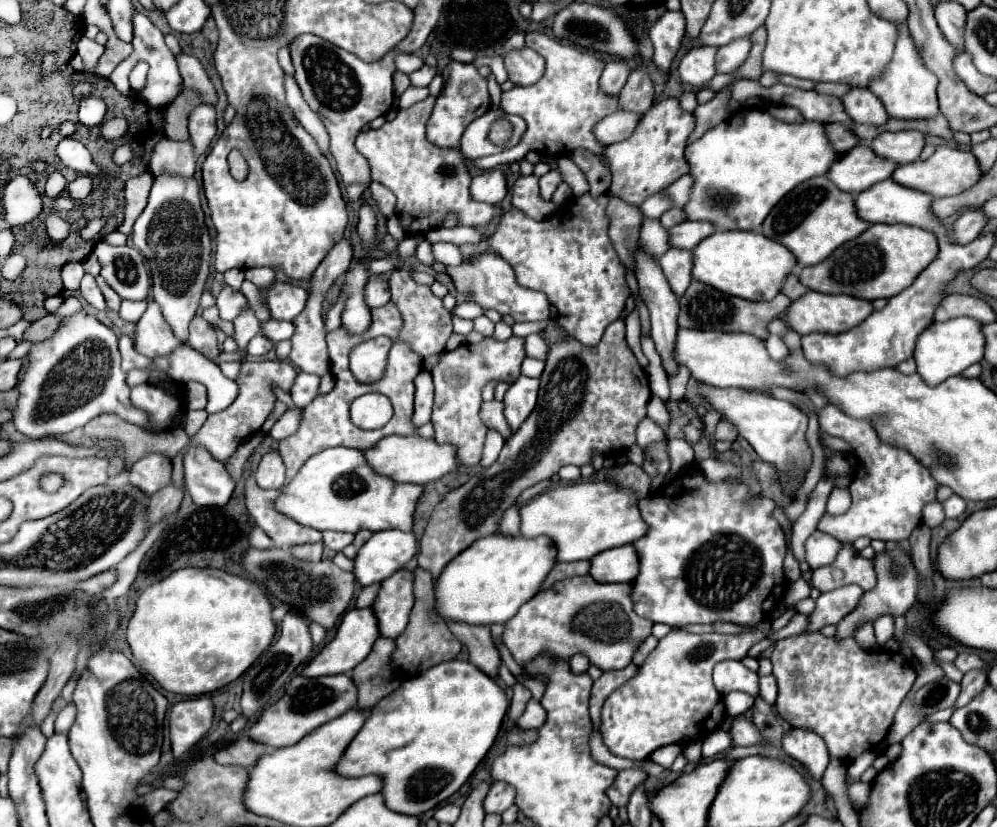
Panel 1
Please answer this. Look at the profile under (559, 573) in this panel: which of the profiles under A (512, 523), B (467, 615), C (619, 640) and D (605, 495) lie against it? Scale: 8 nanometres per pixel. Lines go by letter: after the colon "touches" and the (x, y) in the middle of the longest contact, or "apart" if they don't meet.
A: apart
B: touches (547, 575)
C: touches (563, 579)
D: touches (573, 561)

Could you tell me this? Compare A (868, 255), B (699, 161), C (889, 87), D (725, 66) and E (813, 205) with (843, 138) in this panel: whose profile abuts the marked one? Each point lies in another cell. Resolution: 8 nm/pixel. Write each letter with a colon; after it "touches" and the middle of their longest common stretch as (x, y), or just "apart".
A: apart
B: touches (829, 140)
C: apart
D: apart
E: apart

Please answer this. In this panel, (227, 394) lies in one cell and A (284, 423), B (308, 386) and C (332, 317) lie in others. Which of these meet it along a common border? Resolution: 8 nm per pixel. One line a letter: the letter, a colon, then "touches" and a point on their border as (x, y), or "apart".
A: apart
B: apart
C: apart

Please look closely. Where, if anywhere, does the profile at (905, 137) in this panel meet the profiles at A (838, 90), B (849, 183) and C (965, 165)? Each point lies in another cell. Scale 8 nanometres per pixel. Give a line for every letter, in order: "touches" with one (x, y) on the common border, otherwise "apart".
A: apart
B: touches (883, 156)
C: touches (908, 162)

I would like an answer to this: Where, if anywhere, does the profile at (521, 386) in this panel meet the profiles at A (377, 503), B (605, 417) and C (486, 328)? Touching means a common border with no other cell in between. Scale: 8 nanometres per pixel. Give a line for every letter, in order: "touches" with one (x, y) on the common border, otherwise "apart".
A: apart
B: touches (533, 407)
C: apart

